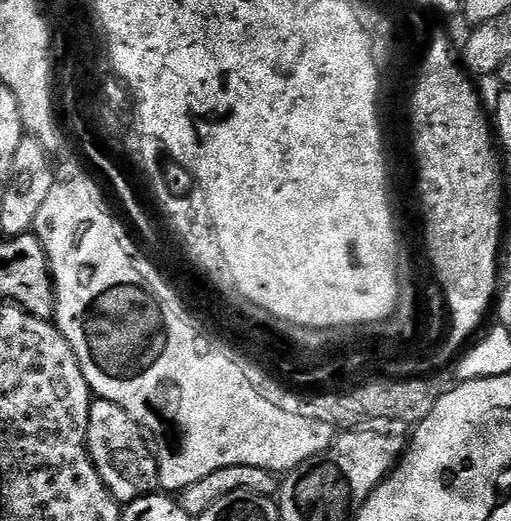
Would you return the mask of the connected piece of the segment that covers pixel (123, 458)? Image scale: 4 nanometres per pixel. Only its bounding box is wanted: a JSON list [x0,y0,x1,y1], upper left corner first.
[88,400,160,502]

